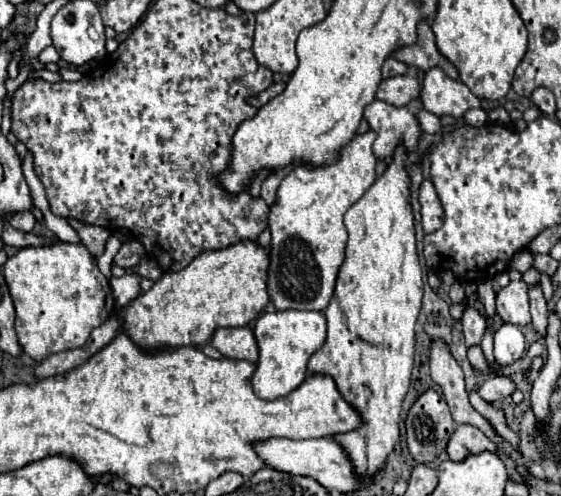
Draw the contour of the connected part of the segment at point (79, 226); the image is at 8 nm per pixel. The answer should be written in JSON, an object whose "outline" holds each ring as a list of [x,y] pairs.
{"outline":[[[68,219],[68,221],[78,231],[80,241],[86,245],[86,249],[92,255],[102,255],[104,253],[104,245],[106,245],[106,241],[110,237],[110,231],[108,229],[96,227],[96,225],[84,225],[78,219]]]}

